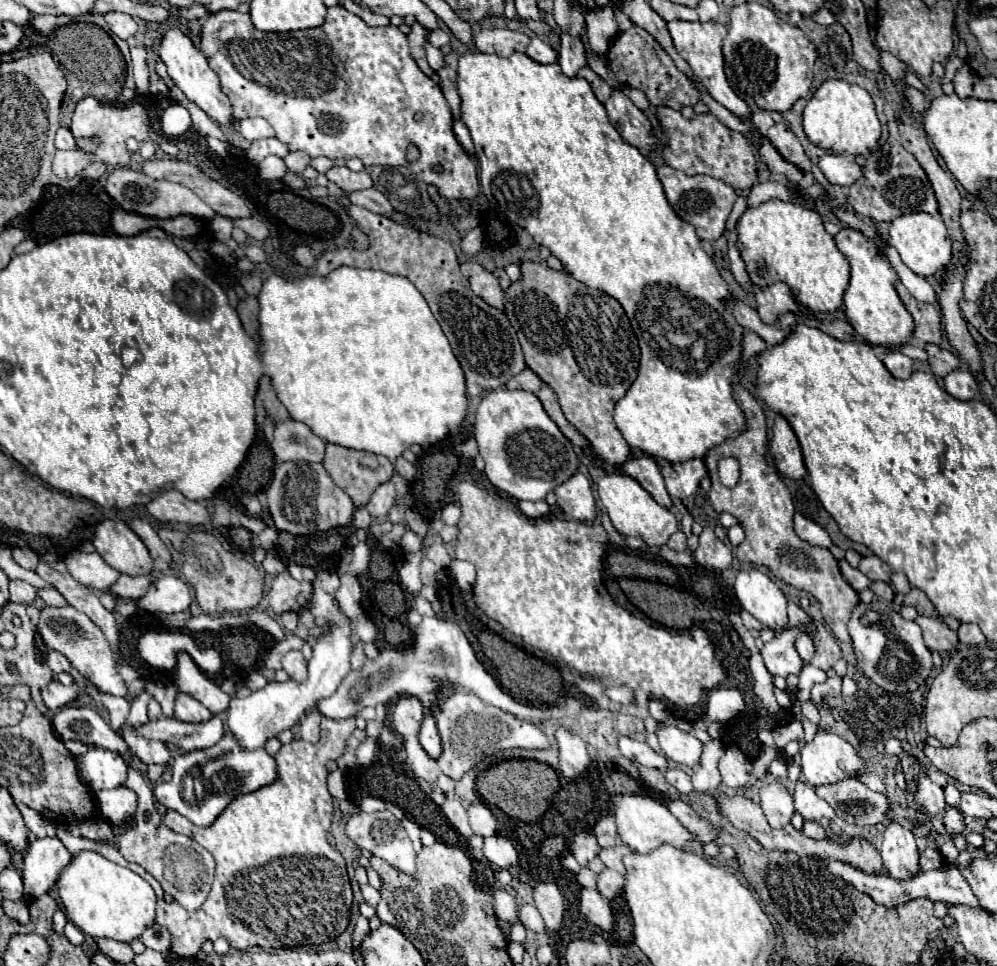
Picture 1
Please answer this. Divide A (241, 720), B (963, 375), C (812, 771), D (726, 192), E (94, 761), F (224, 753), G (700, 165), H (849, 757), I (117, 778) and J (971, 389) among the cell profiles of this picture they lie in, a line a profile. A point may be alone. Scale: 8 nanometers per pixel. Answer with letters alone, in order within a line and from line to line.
A
B J
C H
D
E I
F
G

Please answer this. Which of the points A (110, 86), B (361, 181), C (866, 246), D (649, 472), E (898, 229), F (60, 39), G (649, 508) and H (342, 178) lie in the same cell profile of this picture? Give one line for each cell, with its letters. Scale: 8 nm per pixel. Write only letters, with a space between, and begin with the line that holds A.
A F
B H
C
D
E
G

